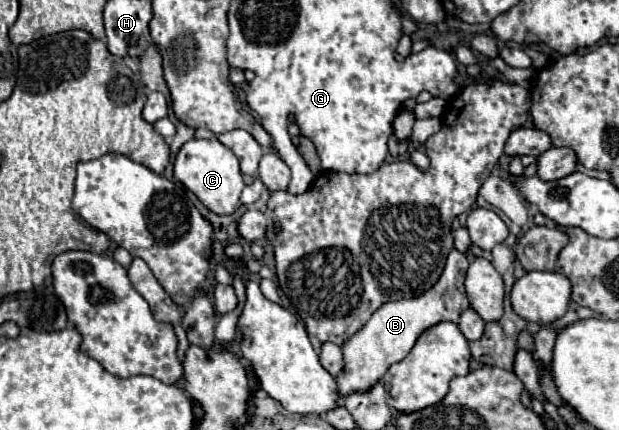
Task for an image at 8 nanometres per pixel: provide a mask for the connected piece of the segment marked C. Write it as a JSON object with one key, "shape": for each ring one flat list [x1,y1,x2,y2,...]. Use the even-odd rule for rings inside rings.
{"shape":[[194,138,186,142,186,146,182,146,182,150,176,156,174,178,180,180,190,192,194,192,198,200,214,214,220,214,220,216,232,214,240,206,240,194,242,194,244,182,242,182,242,172,238,168,238,158,216,138,212,140]]}

